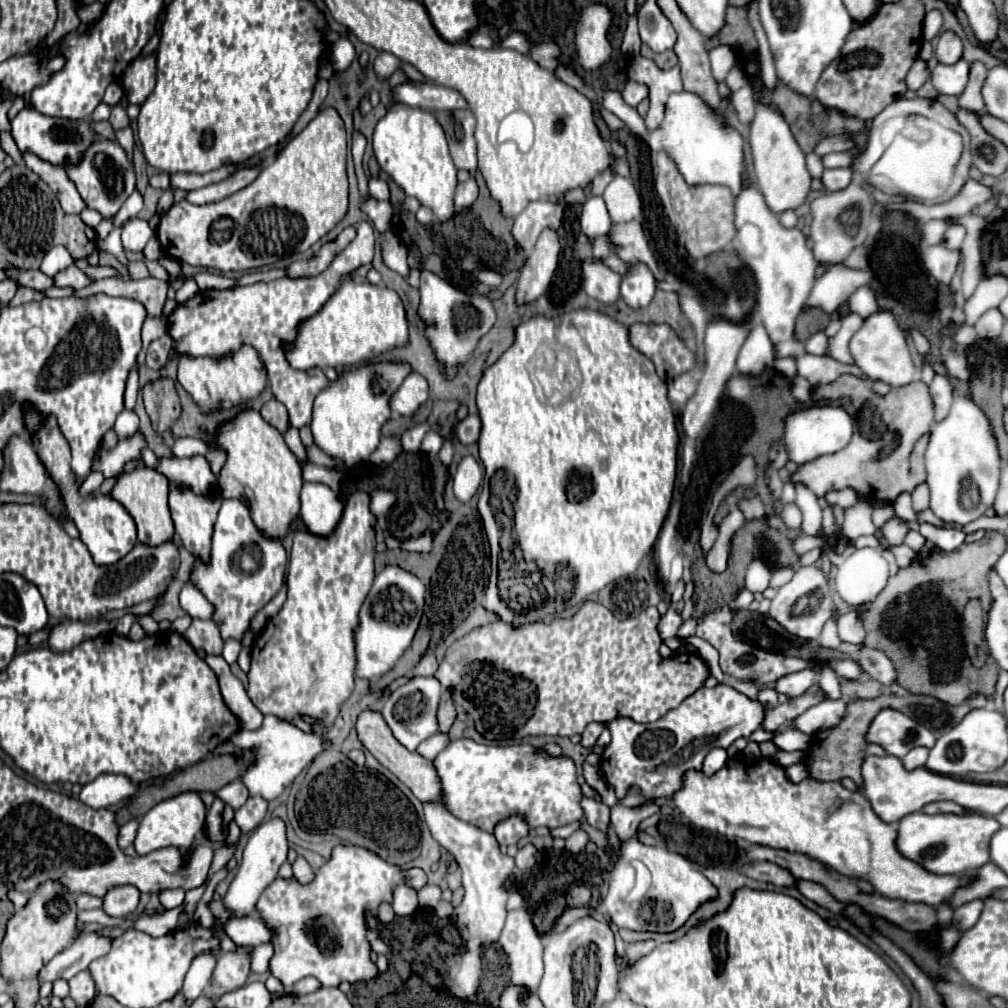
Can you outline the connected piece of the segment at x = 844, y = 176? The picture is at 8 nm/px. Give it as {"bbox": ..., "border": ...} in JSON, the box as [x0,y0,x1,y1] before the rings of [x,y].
{"bbox":[821,169,853,191],"border":[[[825,169],[821,181],[825,191],[843,191],[849,187],[851,179],[853,179],[851,169]]]}

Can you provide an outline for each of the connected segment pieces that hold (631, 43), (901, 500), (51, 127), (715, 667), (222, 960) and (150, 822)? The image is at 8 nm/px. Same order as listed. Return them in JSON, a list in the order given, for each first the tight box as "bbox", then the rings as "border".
[{"bbox":[621,7,641,55],"border":[[[635,7],[635,13],[633,13],[633,15],[629,17],[629,21],[627,21],[627,31],[625,31],[623,45],[621,45],[621,51],[623,51],[623,53],[633,53],[633,55],[639,53],[641,37],[639,37],[639,27],[637,27],[637,13],[639,13],[639,9]]]},{"bbox":[893,493,917,523],"border":[[[909,493],[899,495],[899,497],[897,497],[897,503],[893,503],[893,509],[895,509],[895,515],[907,519],[909,523],[917,523],[917,511],[913,509],[911,495],[909,495]]]},{"bbox":[11,109,95,165],"border":[[[21,109],[13,119],[11,119],[11,135],[21,151],[33,151],[35,155],[41,155],[41,159],[49,159],[49,163],[61,165],[63,157],[77,159],[85,147],[93,141],[95,131],[89,127],[87,121],[75,121],[75,131],[73,131],[73,121],[69,119],[55,119],[41,115],[37,109]]]},{"bbox":[683,640,728,682],"border":[[[683,640],[684,643],[692,644],[697,650],[703,650],[701,658],[707,663],[710,673],[718,682],[725,682],[728,677],[723,673],[719,665],[719,653],[717,650],[705,640]]]},{"bbox":[209,947,251,997],"border":[[[237,947],[235,951],[221,953],[213,971],[209,995],[217,997],[245,984],[251,973],[251,949]]]},{"bbox":[133,791,207,855],"border":[[[187,791],[187,793],[181,793],[181,795],[171,797],[167,801],[161,801],[139,823],[137,839],[133,843],[137,853],[147,855],[147,853],[161,849],[161,847],[177,847],[177,849],[191,847],[195,837],[201,833],[201,827],[205,823],[205,813],[207,813],[205,803],[201,801],[199,793],[195,793],[195,791]]]}]

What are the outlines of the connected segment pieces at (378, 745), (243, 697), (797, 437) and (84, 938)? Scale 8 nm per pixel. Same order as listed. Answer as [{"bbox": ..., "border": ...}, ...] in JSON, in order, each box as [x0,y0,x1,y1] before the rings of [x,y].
[{"bbox":[357,711,445,805],"border":[[[365,711],[359,715],[357,719],[357,735],[361,739],[361,743],[365,745],[365,749],[369,749],[373,753],[373,757],[387,767],[391,773],[395,773],[411,791],[413,795],[421,801],[421,803],[441,803],[445,805],[443,799],[443,787],[441,787],[441,779],[437,775],[437,769],[433,767],[431,761],[423,759],[417,753],[407,751],[405,747],[401,747],[401,743],[397,743],[397,739],[393,739],[393,733],[389,731],[387,723],[383,721],[381,713],[373,713],[373,711]]]},{"bbox":[205,655,263,731],"border":[[[207,655],[205,657],[207,665],[215,671],[217,679],[219,679],[219,687],[221,687],[221,695],[225,699],[225,705],[229,707],[229,711],[239,719],[243,721],[245,729],[249,731],[255,731],[263,725],[263,715],[261,711],[257,711],[257,707],[251,703],[251,699],[247,697],[247,691],[243,687],[243,683],[231,673],[229,665],[225,663],[225,659],[221,655],[213,657],[213,655]]]},{"bbox":[781,405,853,465],"border":[[[821,405],[821,407],[805,407],[789,413],[785,417],[785,433],[781,437],[781,443],[785,445],[785,451],[789,453],[789,459],[797,465],[805,461],[813,461],[821,455],[835,453],[843,449],[853,435],[853,419],[843,407],[833,405]]]},{"bbox":[39,933,113,983],"border":[[[79,933],[67,949],[57,953],[41,971],[39,983],[55,979],[71,979],[79,971],[87,969],[95,959],[107,955],[113,939],[101,933]]]}]

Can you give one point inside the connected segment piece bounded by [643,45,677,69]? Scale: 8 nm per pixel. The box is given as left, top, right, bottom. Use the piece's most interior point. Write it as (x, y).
(666, 60)

